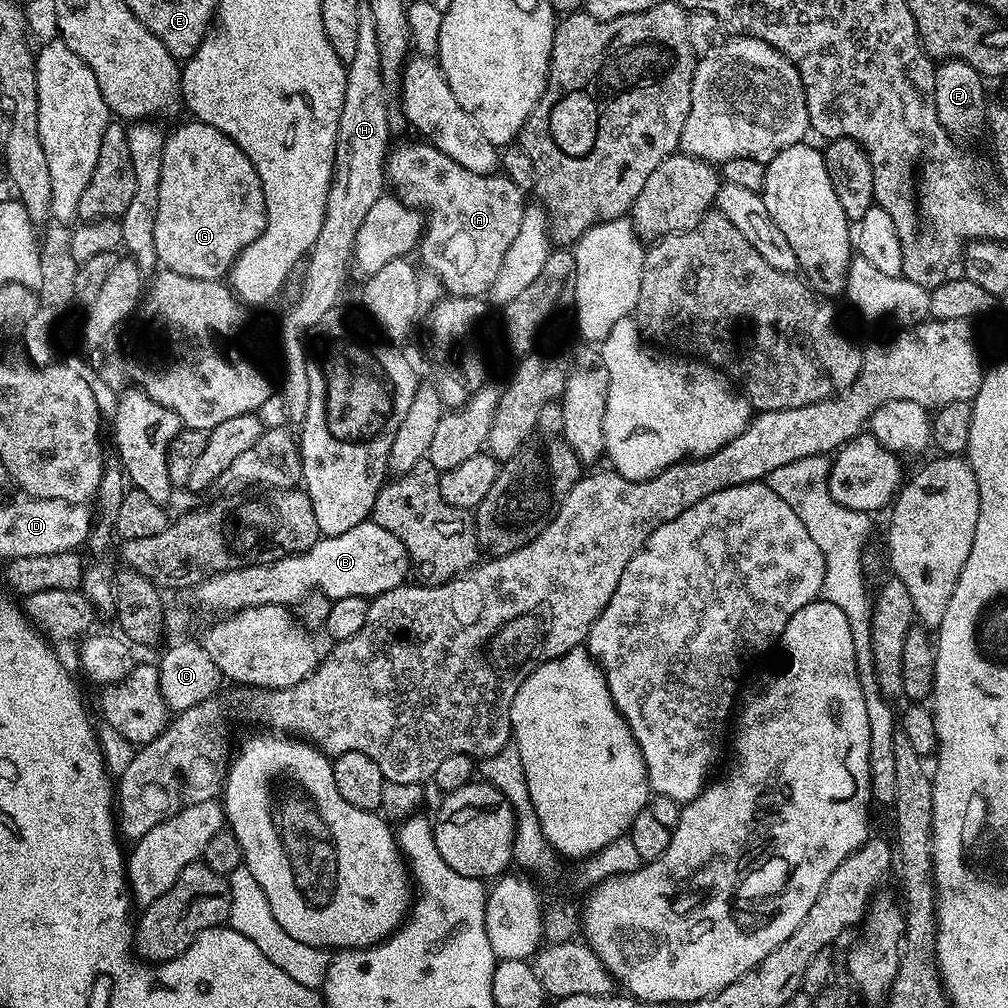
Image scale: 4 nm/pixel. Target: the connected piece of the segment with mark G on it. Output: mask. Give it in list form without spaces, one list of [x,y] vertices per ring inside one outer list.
[[[189,119],[189,124],[176,128],[165,135],[165,149],[162,150],[162,176],[159,183],[158,216],[154,225],[154,248],[157,251],[159,263],[165,269],[174,274],[182,274],[186,278],[198,278],[199,280],[223,281],[231,273],[232,264],[240,257],[242,250],[262,234],[266,226],[266,202],[262,194],[262,182],[256,173],[256,167],[246,158],[246,154],[233,142],[222,130],[218,130],[209,124],[203,124],[201,120]]]

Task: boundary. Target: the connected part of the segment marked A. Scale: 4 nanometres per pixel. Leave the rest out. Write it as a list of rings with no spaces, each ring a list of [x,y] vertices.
[[[419,143],[396,144],[387,158],[387,179],[391,187],[396,187],[396,199],[420,210],[428,208],[424,231],[418,241],[419,263],[424,263],[428,267],[425,269],[441,281],[445,293],[465,298],[477,298],[483,292],[485,295],[491,289],[494,278],[498,278],[498,270],[502,267],[506,250],[510,250],[510,242],[518,238],[518,226],[522,226],[522,214],[526,207],[525,193],[503,174],[474,174],[466,170],[466,166],[458,166],[454,158],[446,158],[446,154],[433,144]]]

